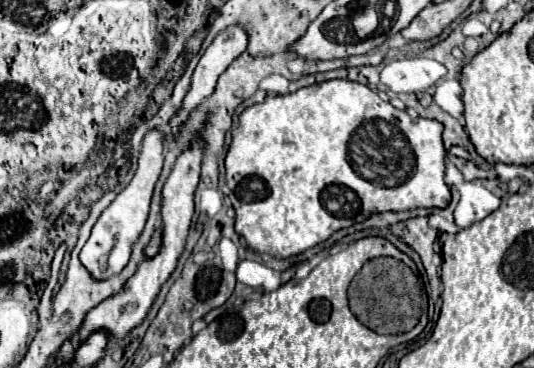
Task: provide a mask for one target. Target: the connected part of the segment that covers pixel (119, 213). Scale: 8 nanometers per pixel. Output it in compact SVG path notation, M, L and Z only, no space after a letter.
M152 129L146 135L144 147L142 147L140 159L138 159L138 169L136 169L130 185L102 211L102 215L98 217L98 221L92 227L90 239L86 241L86 245L80 251L82 265L88 269L88 273L96 281L110 279L112 275L118 275L128 265L132 245L138 241L138 237L146 225L152 189L160 177L162 163L164 163L164 147L162 147L162 139L158 139L158 131L160 129Z

